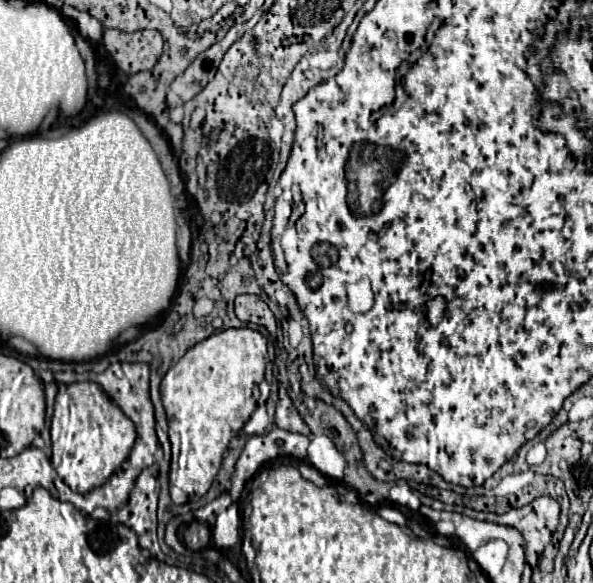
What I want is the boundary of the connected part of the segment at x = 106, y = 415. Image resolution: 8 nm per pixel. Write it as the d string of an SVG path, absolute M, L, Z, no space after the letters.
M76 382L58 392L52 416L52 466L76 492L86 494L102 486L128 458L136 430L132 420L94 382Z

